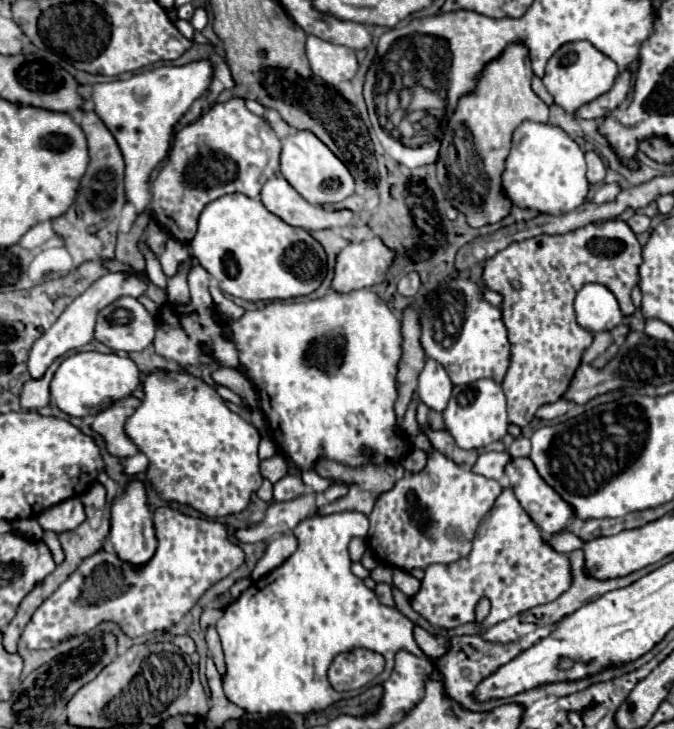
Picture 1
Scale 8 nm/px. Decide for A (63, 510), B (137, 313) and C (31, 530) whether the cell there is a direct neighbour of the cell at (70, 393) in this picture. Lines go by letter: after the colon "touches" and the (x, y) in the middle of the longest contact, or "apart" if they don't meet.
A: apart
B: touches (117, 352)
C: apart

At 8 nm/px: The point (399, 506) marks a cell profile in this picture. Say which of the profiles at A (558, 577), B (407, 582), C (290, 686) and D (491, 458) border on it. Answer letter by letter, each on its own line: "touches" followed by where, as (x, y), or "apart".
A: touches (452, 561)
B: touches (403, 569)
C: touches (368, 525)
D: touches (485, 475)

